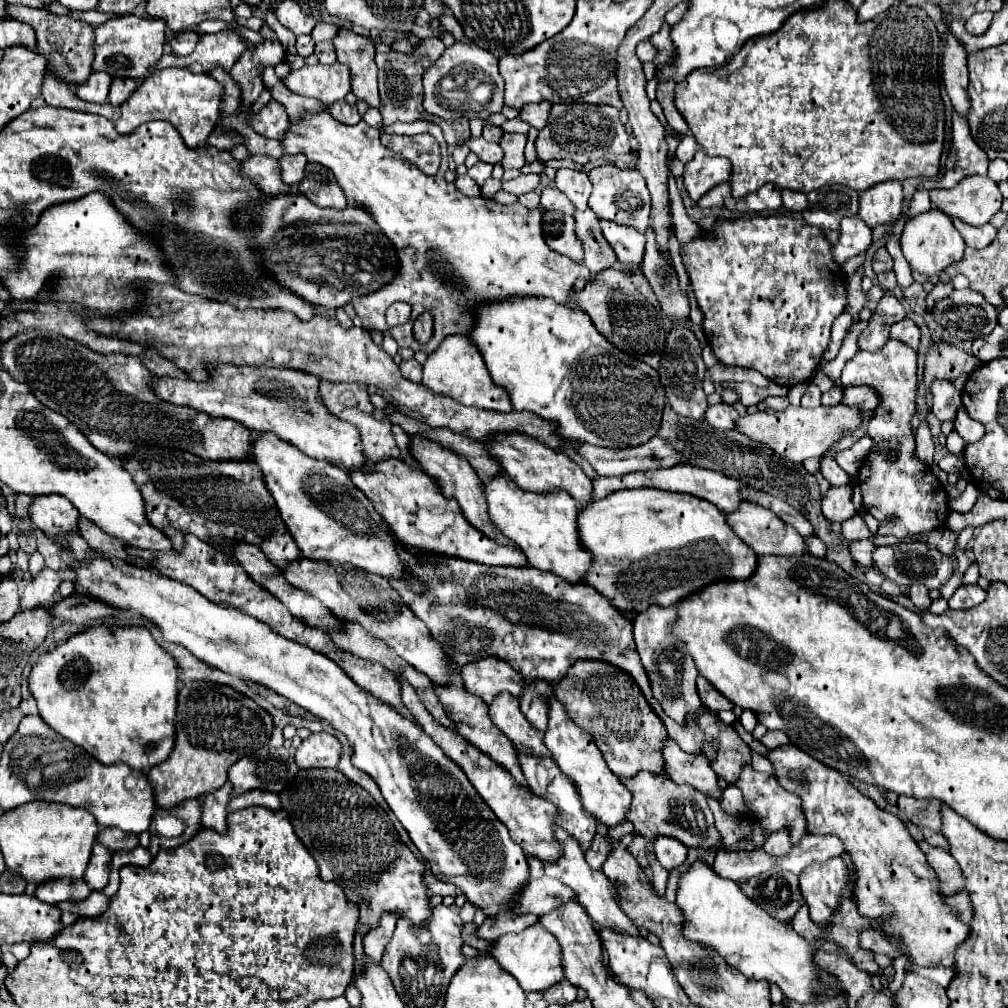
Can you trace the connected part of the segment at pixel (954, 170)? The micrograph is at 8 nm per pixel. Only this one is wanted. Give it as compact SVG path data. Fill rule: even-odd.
M954 112L952 120L952 148L946 158L946 174L930 182L930 188L954 188L960 180L986 174L988 172L988 156L986 152L972 140L966 118Z

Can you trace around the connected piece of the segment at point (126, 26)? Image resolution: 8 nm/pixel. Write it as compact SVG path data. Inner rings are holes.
M134 14L112 18L96 28L96 40L94 40L94 72L106 72L114 78L144 78L152 66L158 64L162 58L166 24L158 18L140 18Z

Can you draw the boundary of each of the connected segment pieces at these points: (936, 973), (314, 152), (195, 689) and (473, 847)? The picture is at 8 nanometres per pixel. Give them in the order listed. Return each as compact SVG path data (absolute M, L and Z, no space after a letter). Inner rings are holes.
M908 965L906 972L924 976L924 978L930 978L930 980L938 982L938 984L944 986L944 988L948 988L948 984L950 984L952 978L954 978L954 970L952 970L952 968L925 968Z
M326 110L306 114L300 124L290 124L290 130L282 140L286 154L304 154L308 162L318 162L332 170L338 186L342 186L348 198L348 204L362 206L396 250L396 278L380 290L354 298L352 302L364 330L388 330L384 320L386 308L398 300L406 302L412 306L410 320L402 326L390 328L390 334L398 346L432 354L450 334L472 332L476 312L484 304L524 296L550 298L558 304L566 304L576 278L592 282L594 276L586 266L546 246L542 208L528 210L522 204L498 204L480 196L470 198L452 182L444 180L448 154L442 128L438 124L418 120L412 124L398 124L398 132L430 132L438 138L442 164L436 176L422 174L416 166L398 156L388 156L388 148L380 142L380 130L372 130L362 120L356 126L344 126ZM422 312L430 312L434 318L434 334L424 346L412 336L412 324Z
M212 682L182 684L176 712L176 746L168 760L148 772L158 806L172 808L188 798L202 798L202 794L218 790L228 780L226 770L238 758L264 748L272 730L272 716L238 690Z
M64 548L60 558L74 572L76 594L114 608L136 610L154 622L168 642L182 644L196 658L226 674L278 692L346 734L354 750L352 764L374 778L384 800L430 864L432 874L438 880L456 884L476 908L484 910L486 918L506 912L502 904L510 902L530 876L526 856L506 834L506 826L494 818L494 812L484 804L462 768L446 758L420 726L354 686L354 680L330 658L282 638L248 614L210 602L188 584L100 556L80 562L70 548Z

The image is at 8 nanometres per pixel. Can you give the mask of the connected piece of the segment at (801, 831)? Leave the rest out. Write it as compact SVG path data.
M746 764L746 766L742 766L740 776L734 782L734 786L742 790L744 804L748 808L748 816L752 816L756 820L756 824L764 830L766 836L770 836L772 832L778 832L778 830L786 828L788 834L790 834L792 846L796 846L802 840L802 836L808 834L808 830L806 830L806 818L802 814L802 800L798 798L798 794L792 794L792 792L784 790L776 782L774 776L764 774L764 772L756 772L752 766Z

